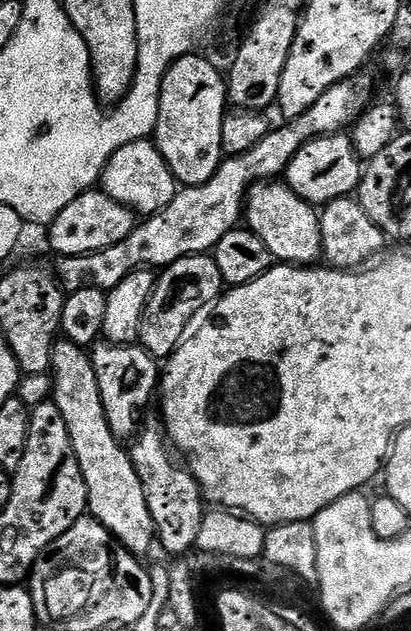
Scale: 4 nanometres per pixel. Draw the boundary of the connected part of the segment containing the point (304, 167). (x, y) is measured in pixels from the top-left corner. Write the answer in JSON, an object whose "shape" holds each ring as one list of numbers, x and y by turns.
{"shape":[[348,134,321,135,307,141,297,150,295,157,287,165,284,182,303,201,314,205,324,205,352,196,361,184,363,160,353,148,352,138]]}

